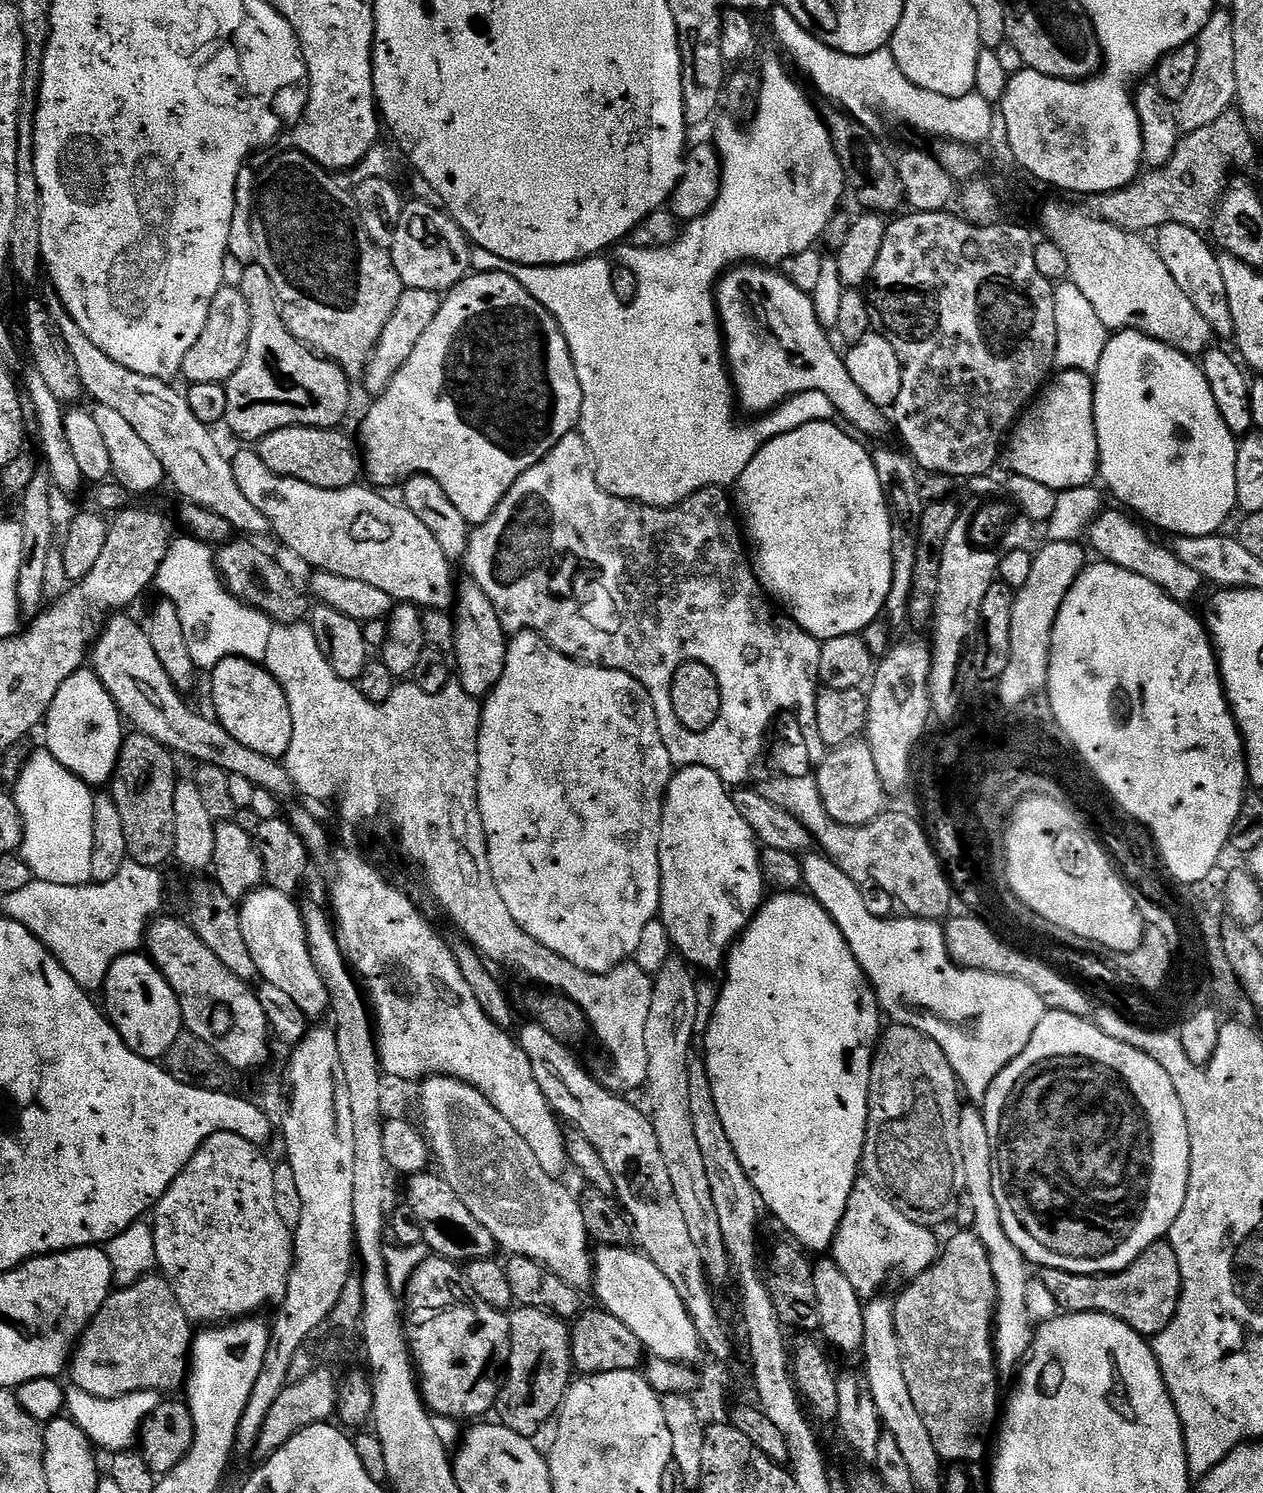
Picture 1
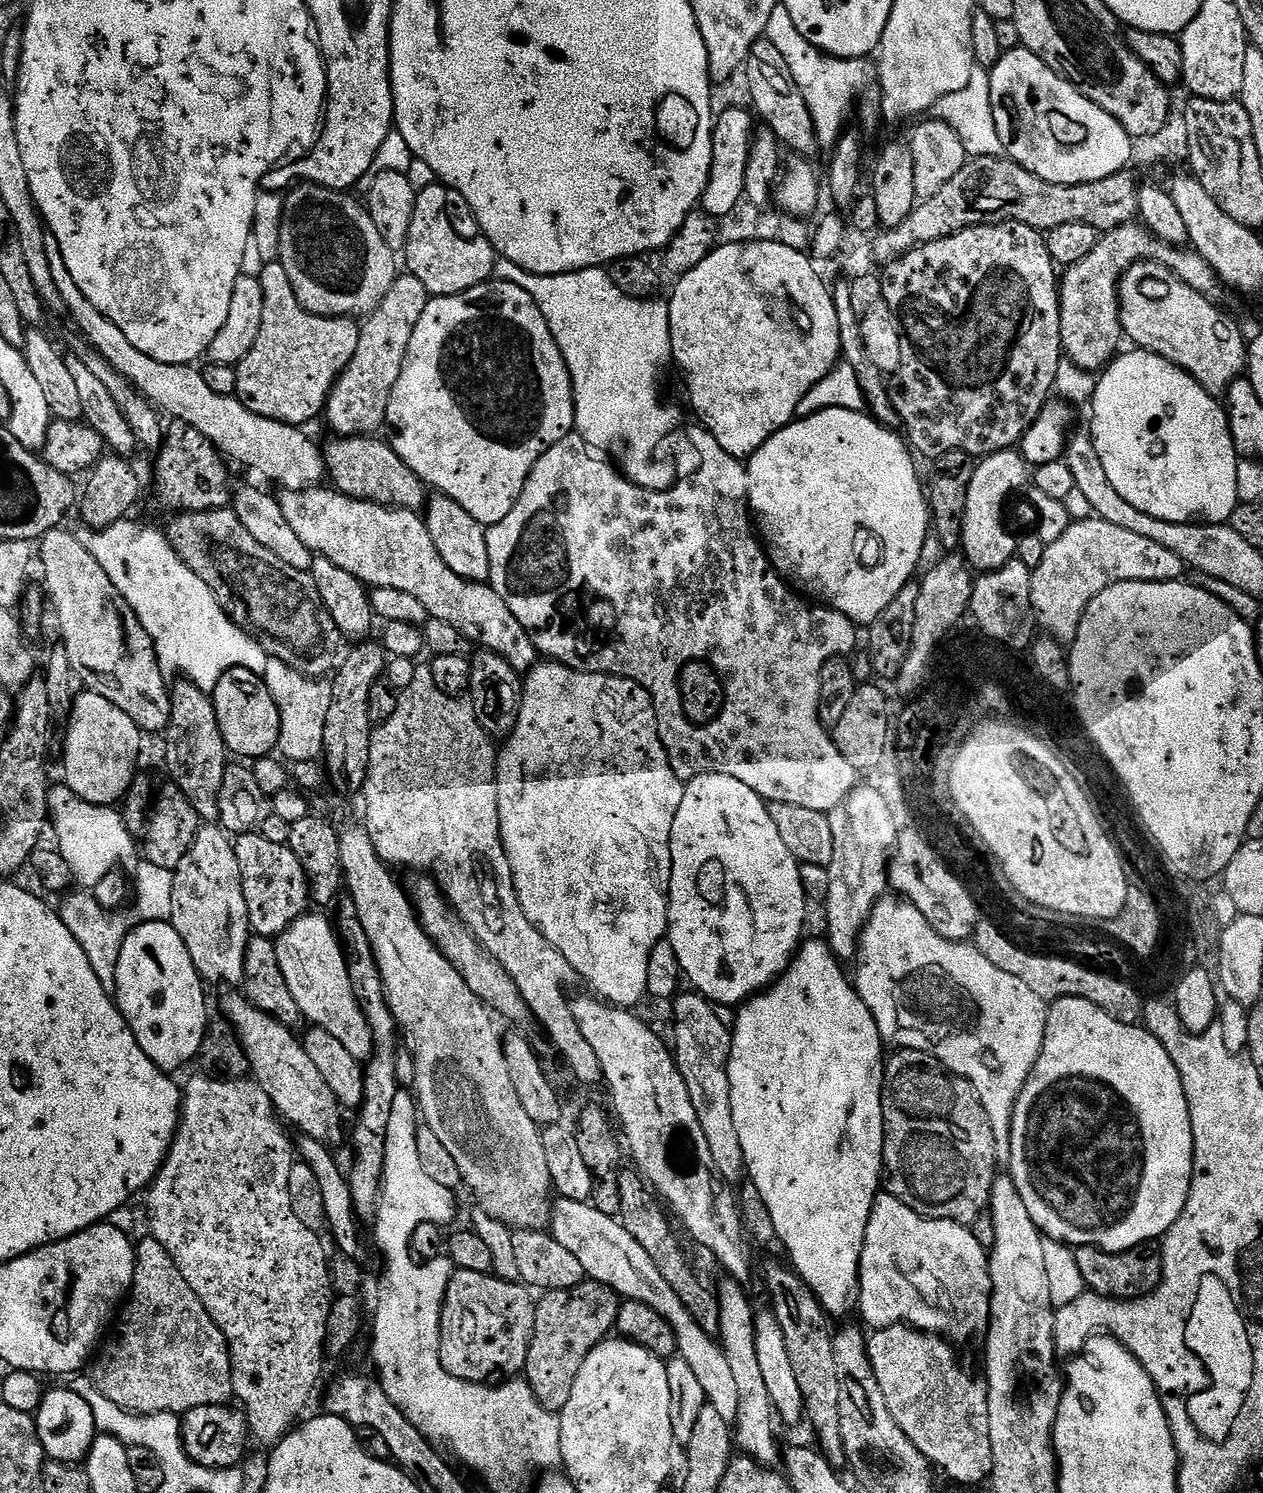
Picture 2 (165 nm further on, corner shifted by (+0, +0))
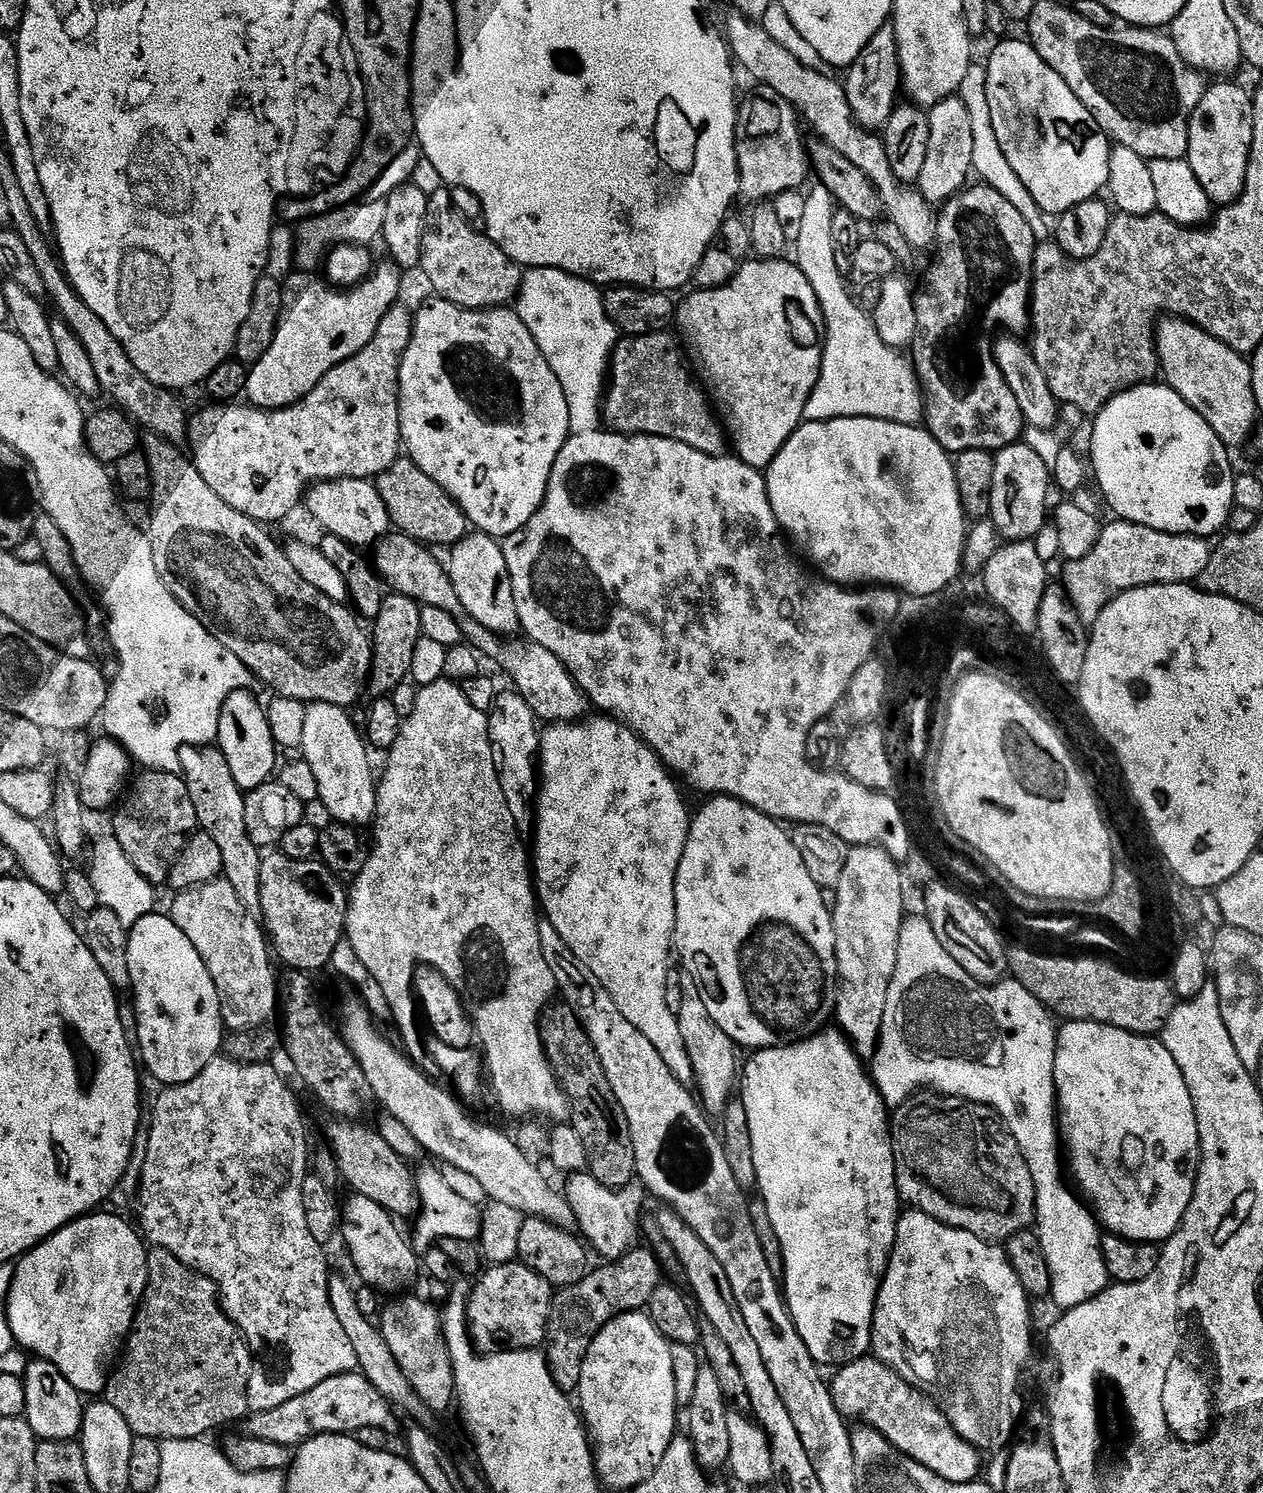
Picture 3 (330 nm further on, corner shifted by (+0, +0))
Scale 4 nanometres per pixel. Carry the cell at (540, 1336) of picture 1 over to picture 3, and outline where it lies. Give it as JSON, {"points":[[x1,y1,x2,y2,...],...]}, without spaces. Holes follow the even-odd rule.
{"points":[[633,1247,622,1259,603,1266,605,1268,593,1267,582,1282,559,1289,552,1301,552,1312,548,1315,546,1357,550,1374,556,1385,569,1394,580,1387,582,1362,586,1362,586,1354,601,1328,615,1316,647,1309,650,1298,654,1298,654,1290,658,1290,662,1282,660,1259,651,1247]]}

